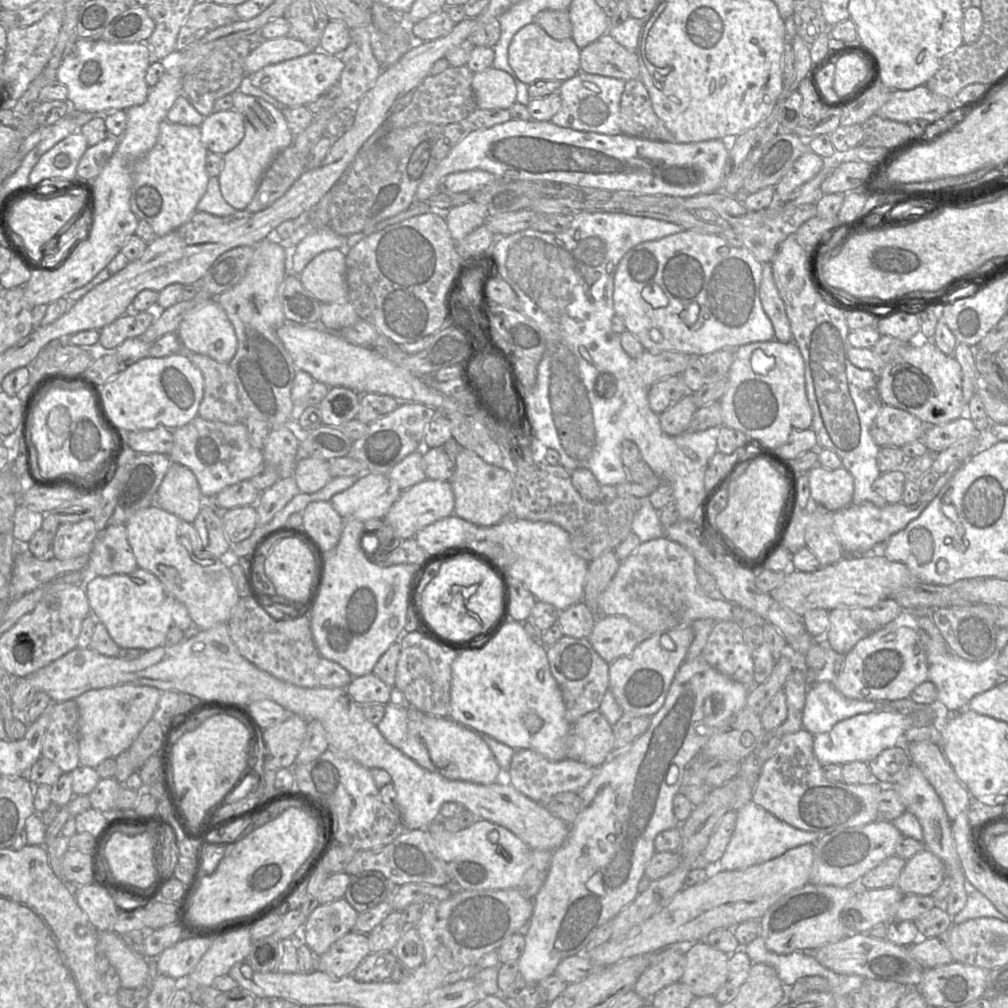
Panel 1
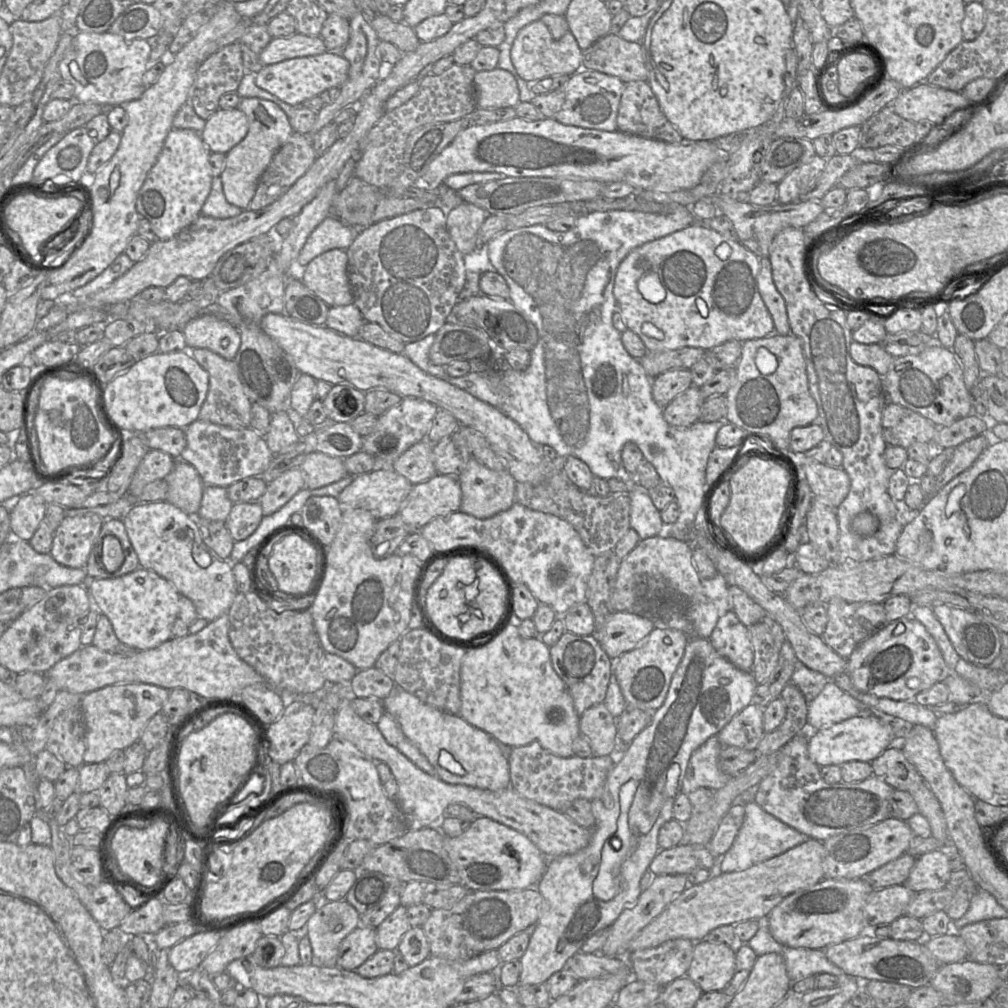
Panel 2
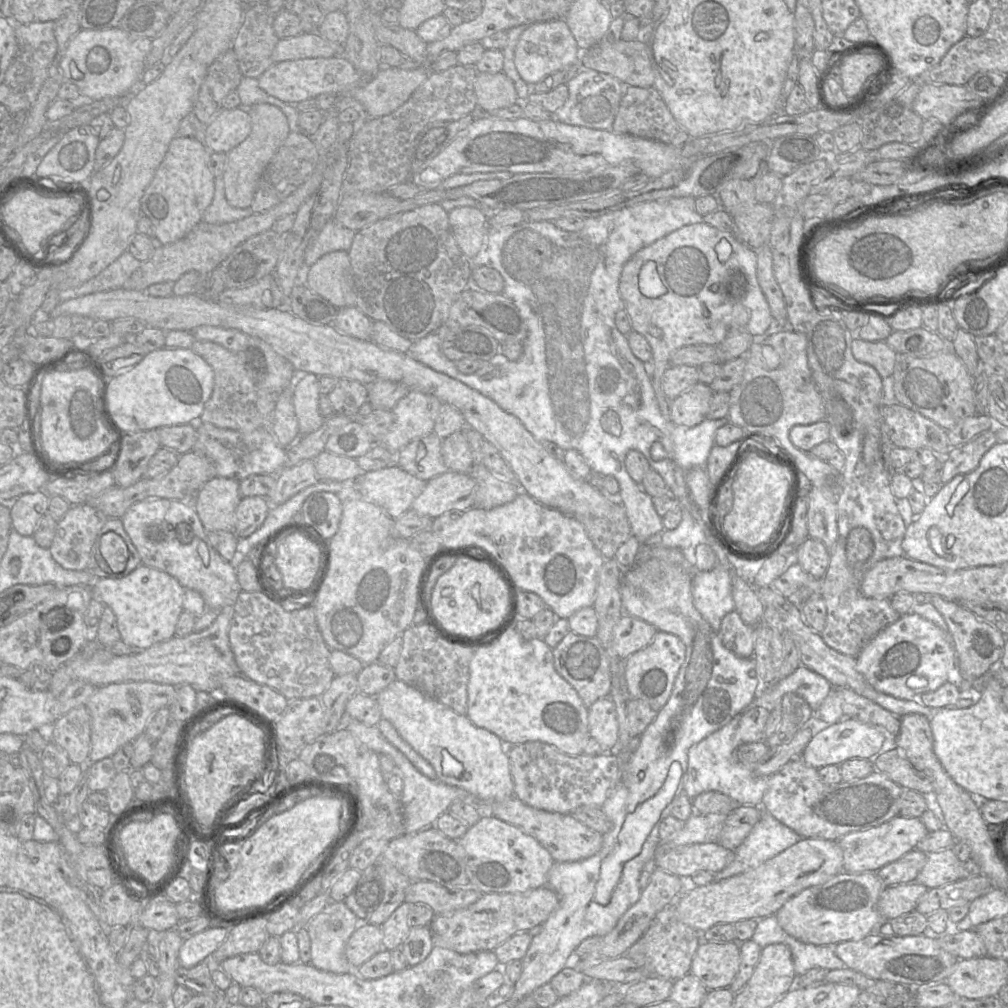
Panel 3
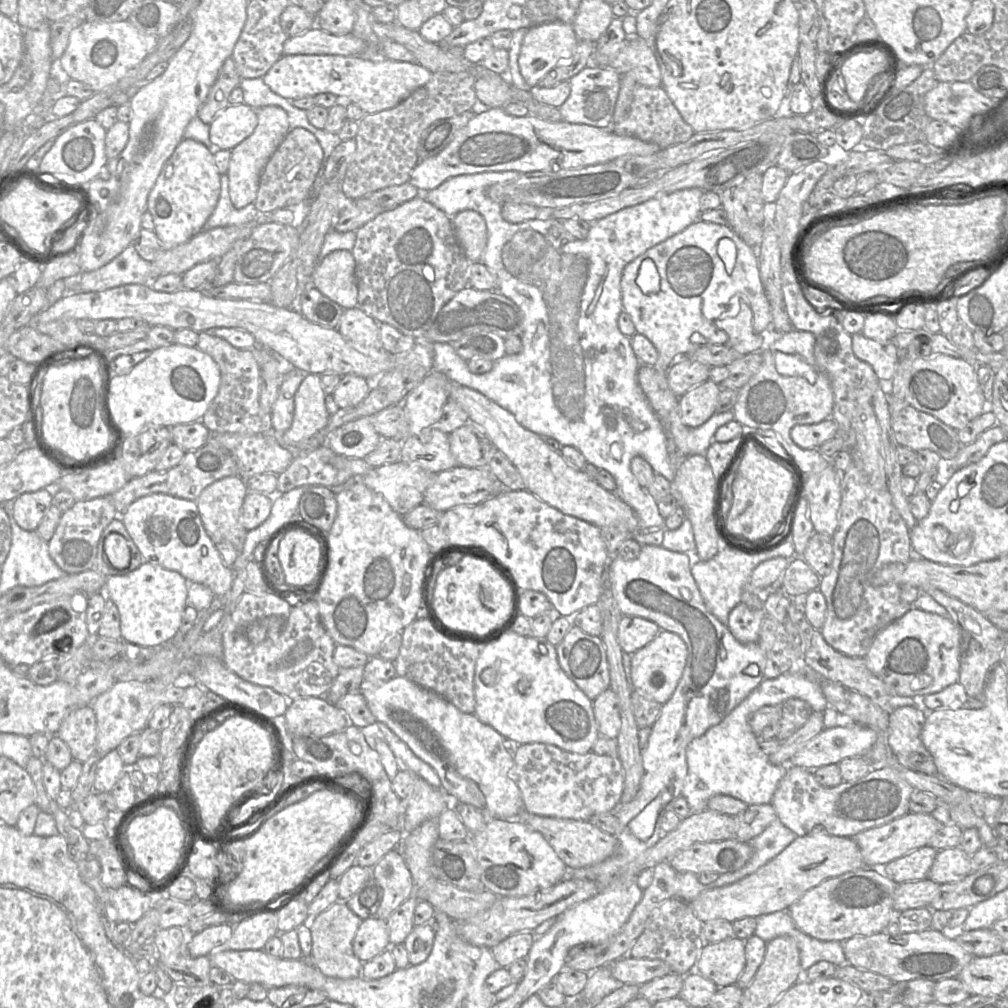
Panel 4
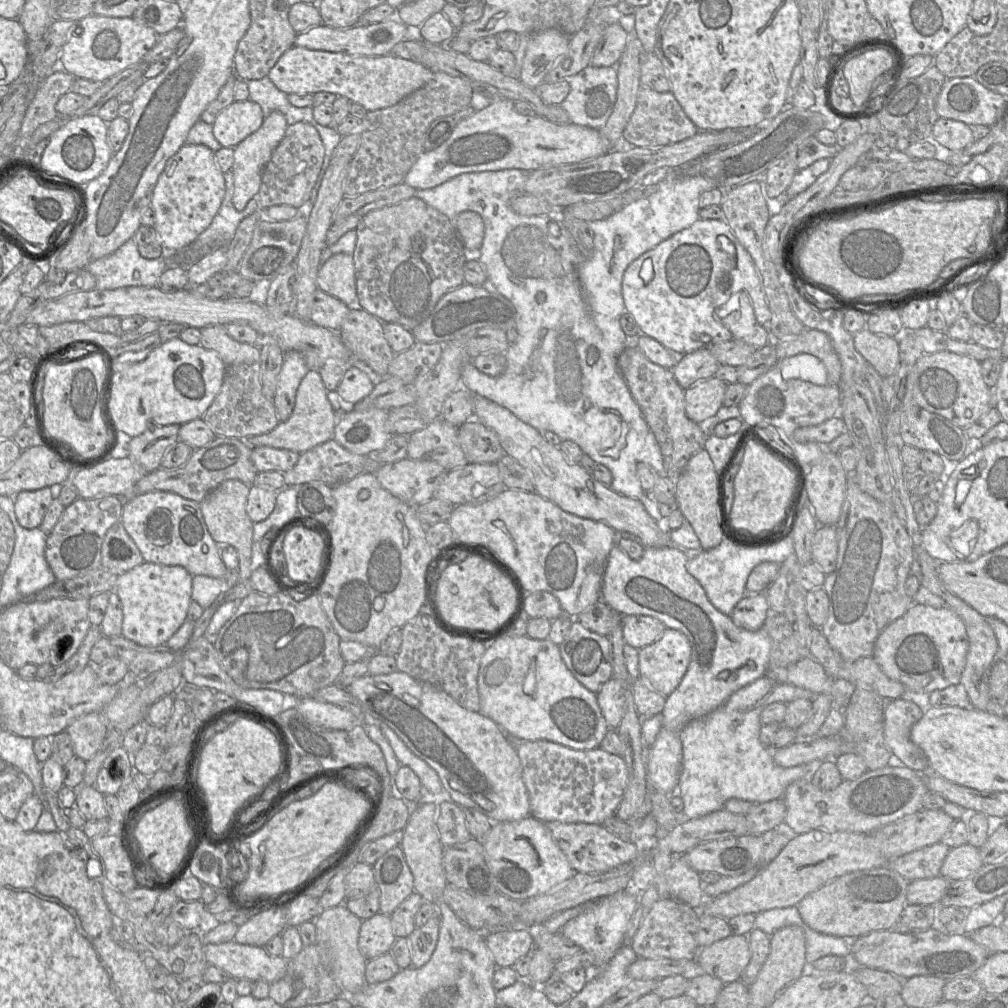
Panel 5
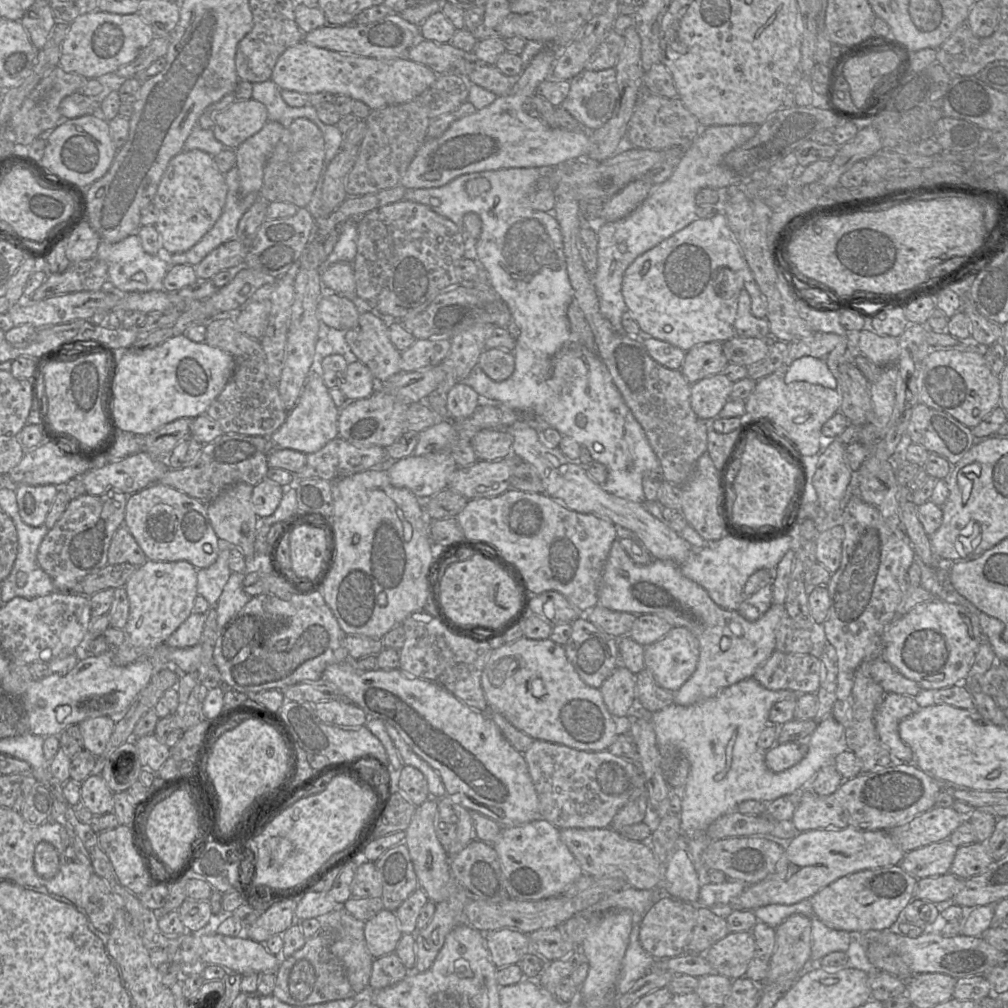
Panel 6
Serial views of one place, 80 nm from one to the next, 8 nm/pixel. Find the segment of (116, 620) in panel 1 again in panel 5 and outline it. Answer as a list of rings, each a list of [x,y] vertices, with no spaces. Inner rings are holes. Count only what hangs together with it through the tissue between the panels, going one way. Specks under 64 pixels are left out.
[[[145,561],[119,575],[113,591],[123,606],[122,636],[143,647],[165,645],[187,618],[192,601],[192,579],[182,566]]]

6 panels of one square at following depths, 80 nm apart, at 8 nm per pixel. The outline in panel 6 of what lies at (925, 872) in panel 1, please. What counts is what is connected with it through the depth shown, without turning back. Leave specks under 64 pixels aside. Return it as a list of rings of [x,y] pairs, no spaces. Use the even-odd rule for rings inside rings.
[[[972,843],[958,847],[950,873],[969,879],[985,872],[994,862],[986,843]]]

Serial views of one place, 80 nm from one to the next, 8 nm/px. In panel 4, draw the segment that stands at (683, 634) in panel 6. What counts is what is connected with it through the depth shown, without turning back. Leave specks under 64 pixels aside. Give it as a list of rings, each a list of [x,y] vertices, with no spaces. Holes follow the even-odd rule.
[[[660,630],[656,637],[631,656],[631,678],[633,689],[665,704],[674,693],[684,671],[688,650],[681,637],[673,632]]]

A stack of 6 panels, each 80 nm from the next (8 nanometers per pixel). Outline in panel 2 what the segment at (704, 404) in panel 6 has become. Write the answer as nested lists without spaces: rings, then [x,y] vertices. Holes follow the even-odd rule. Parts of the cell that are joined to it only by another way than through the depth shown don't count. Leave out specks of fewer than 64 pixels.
[[[691,386],[664,407],[664,419],[671,426],[690,426],[699,420],[704,402],[700,388]]]

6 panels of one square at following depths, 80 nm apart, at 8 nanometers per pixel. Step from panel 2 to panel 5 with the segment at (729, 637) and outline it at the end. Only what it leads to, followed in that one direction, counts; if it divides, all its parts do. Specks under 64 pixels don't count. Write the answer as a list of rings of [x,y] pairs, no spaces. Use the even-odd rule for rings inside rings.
[[[765,592],[747,593],[734,607],[731,619],[740,628],[756,631],[762,627],[769,612]]]

